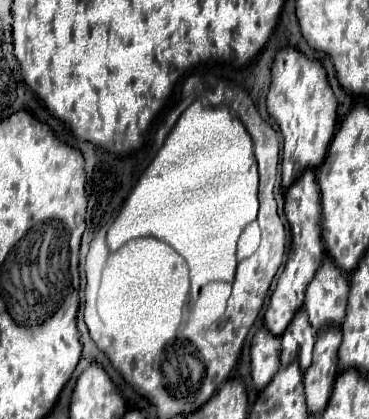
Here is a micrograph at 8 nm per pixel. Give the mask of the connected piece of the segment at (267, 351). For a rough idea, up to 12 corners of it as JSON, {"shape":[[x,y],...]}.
{"shape":[[262,327],[250,347],[254,387],[280,369],[280,339]]}

